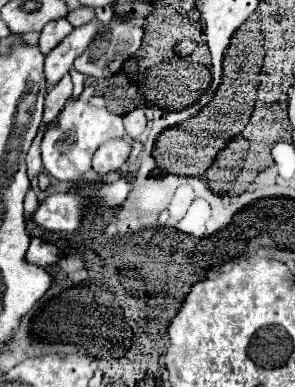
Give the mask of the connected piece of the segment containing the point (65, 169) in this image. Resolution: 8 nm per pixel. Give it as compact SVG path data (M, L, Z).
M92 85L85 87L84 92L78 98L68 98L68 102L62 108L62 112L58 114L56 122L46 130L46 134L40 142L44 168L52 178L56 178L60 182L76 180L86 170L90 170L92 156L100 148L100 144L104 144L108 140L116 140L116 138L128 140L122 117L116 116L106 108L92 106L88 100L92 98L94 88Z

